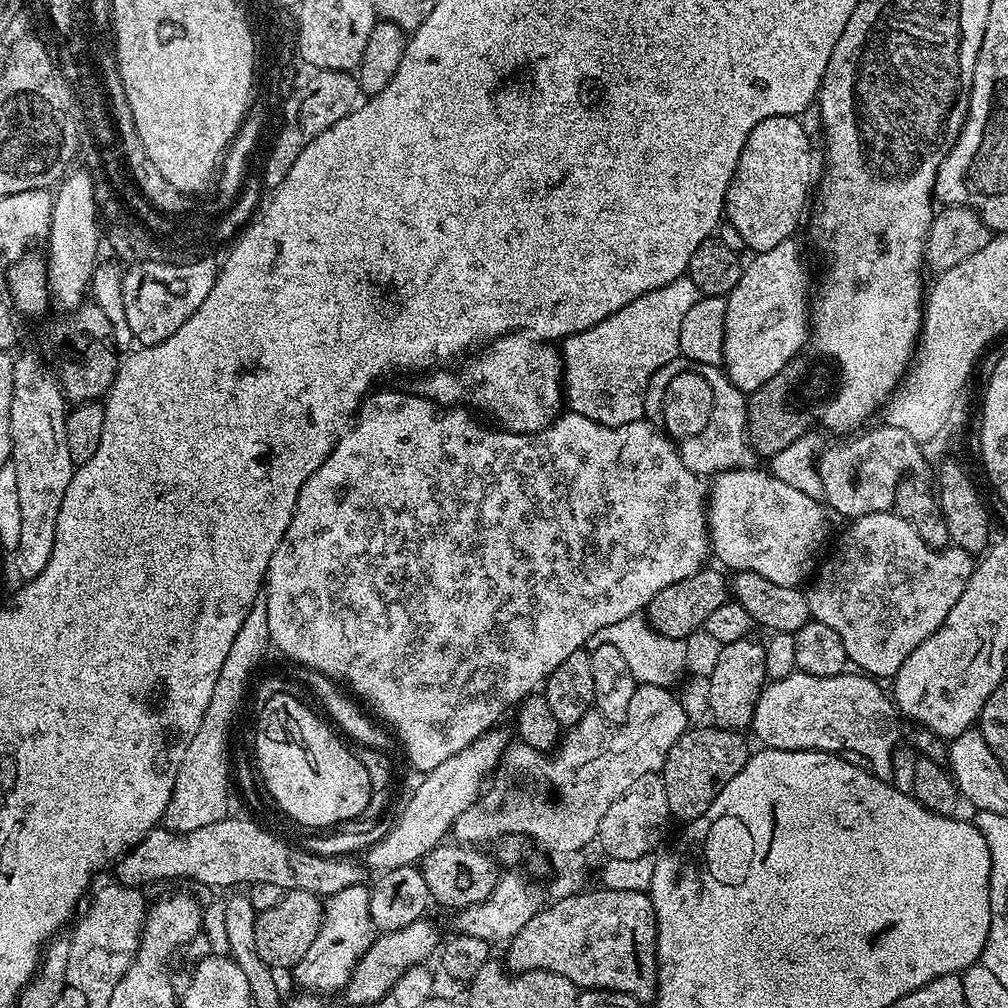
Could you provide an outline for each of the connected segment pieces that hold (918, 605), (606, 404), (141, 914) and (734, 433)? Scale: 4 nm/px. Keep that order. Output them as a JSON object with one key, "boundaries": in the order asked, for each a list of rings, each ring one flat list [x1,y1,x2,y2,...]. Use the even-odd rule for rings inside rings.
{"boundaries":[[[895,511,858,516,849,524,852,525,841,534,832,557,830,552,819,565,811,581,812,589,807,589,808,611,813,621,825,623,838,634,845,646,847,659,861,673,873,678,892,678,902,662,910,658,912,651,940,629,946,614,950,614,954,602,958,602,962,590,966,590,966,582,974,567,974,556,955,546,939,550,926,546,926,542,918,538,918,530,914,530,914,526,896,515]],[[685,274,666,286,655,288,634,298,629,304,622,306,622,310,610,314,593,328,567,337,562,344,564,361,562,392,566,397,567,407,577,412,579,416,585,416,611,428,641,419,644,416,644,397,654,377,661,368,681,355,679,334,683,318,701,297,702,293,698,290,698,286,694,286,694,282]],[[119,882,111,883,99,890,90,914,80,924,82,932,78,940,72,940,69,943,70,950,65,974,66,985,69,988,82,990,90,1004,98,1001,101,1003,103,998,110,996,111,990,125,976,126,970,139,951,144,924,147,920,148,901,146,902,140,892,142,890,135,885,126,885]],[[724,374,715,377,712,388,713,412,709,424,700,433,681,439,678,444,686,470,696,473,700,478,708,478,731,468,743,468,751,465,754,460,754,453,748,442,748,402,745,393,737,390]]]}

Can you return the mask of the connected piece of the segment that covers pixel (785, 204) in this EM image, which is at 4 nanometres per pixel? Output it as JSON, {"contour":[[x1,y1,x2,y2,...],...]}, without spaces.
{"contour":[[775,116,754,126,724,196,727,223,732,224,746,242,768,240,763,242,763,250,774,250,777,242,793,235,808,200,812,144,807,130,798,121,796,116]]}

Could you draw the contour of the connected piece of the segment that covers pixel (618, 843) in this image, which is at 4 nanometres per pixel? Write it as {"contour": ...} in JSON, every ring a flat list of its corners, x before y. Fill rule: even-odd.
{"contour":[[651,772,642,774,602,818,598,844,604,847,604,856,613,860,629,860,651,856,668,832,668,820,673,819,670,802,666,802,666,786,663,775]]}

